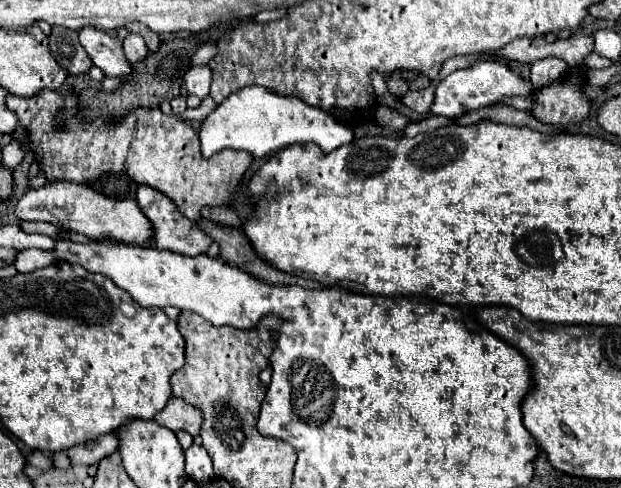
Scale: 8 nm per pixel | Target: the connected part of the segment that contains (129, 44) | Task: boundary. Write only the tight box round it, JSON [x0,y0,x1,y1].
[123,34,147,64]

